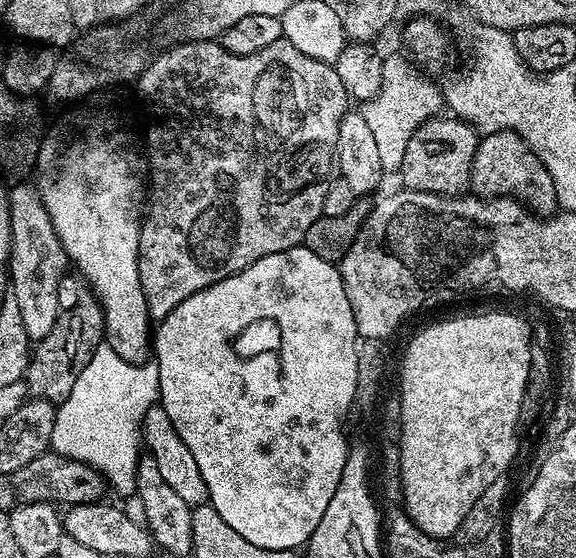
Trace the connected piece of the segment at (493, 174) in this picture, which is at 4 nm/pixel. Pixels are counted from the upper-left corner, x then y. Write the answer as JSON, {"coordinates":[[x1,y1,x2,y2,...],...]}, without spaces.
{"coordinates":[[491,132,478,139,469,188,482,198,510,196,538,216,554,215,559,208,555,182,551,182,547,166,539,162,539,158,530,150,527,142,523,142,523,138,519,138,519,134,514,132]]}

